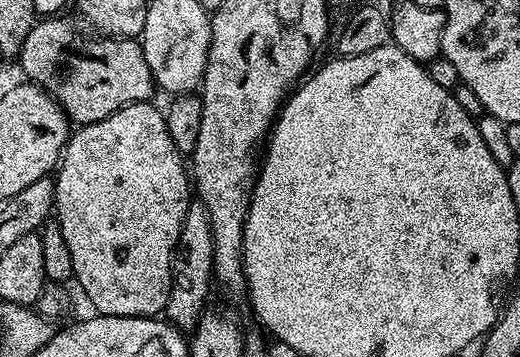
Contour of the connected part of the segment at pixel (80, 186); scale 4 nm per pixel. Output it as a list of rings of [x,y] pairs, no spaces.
[[[152,101],[136,102],[119,108],[119,112],[103,120],[81,126],[78,134],[76,131],[65,143],[65,152],[61,155],[61,161],[55,171],[55,221],[63,232],[63,240],[67,240],[67,249],[71,252],[73,278],[81,285],[82,292],[89,297],[89,302],[97,309],[94,311],[98,315],[152,318],[160,315],[167,304],[173,249],[177,247],[179,232],[183,228],[185,213],[191,201],[191,178],[187,173],[186,159],[175,148],[175,143],[167,132],[164,113],[160,109],[156,110],[153,105]]]

